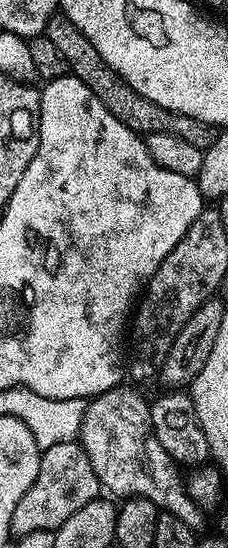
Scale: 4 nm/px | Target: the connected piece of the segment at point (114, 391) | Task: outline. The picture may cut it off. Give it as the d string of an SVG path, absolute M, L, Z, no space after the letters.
M111 388L101 393L87 404L77 440L83 445L85 454L89 454L89 462L93 462L93 470L106 491L108 488L116 492L119 498L149 498L149 502L175 515L185 525L194 530L201 529L205 512L193 502L180 469L161 442L157 442L157 434L151 428L148 397L131 388Z

